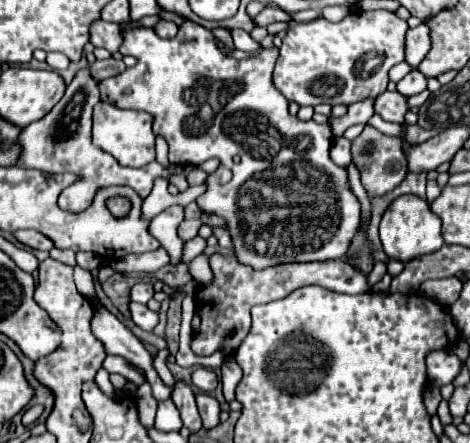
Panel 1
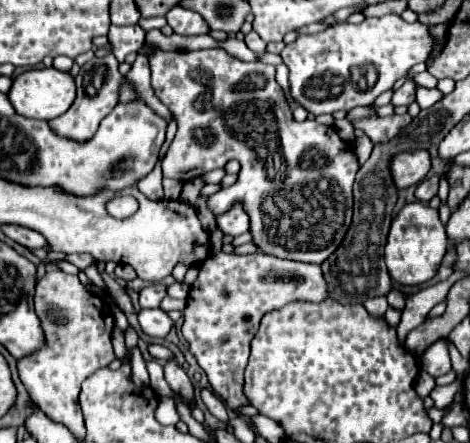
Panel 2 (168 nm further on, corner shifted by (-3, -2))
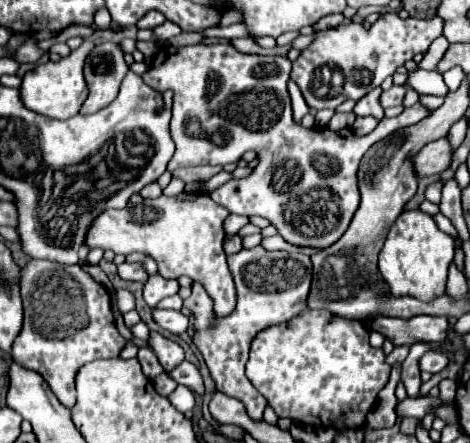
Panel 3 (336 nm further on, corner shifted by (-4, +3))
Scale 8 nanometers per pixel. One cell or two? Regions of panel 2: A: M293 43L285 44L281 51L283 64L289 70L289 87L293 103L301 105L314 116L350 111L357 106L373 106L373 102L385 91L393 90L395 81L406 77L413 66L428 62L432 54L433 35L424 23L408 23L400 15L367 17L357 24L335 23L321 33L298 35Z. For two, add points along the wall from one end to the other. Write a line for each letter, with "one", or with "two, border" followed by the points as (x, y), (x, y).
A: one

